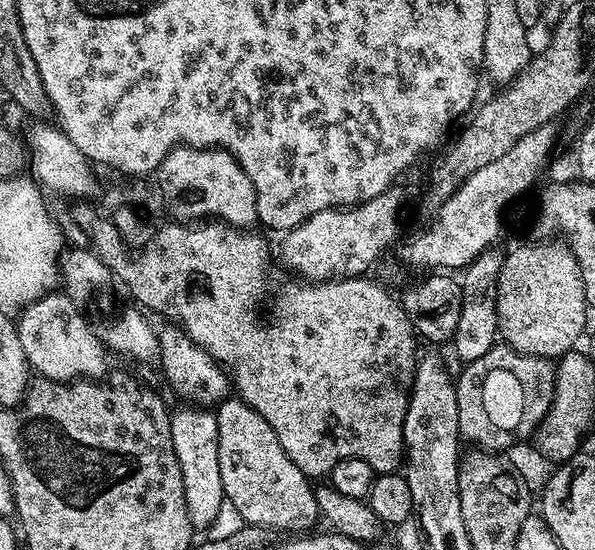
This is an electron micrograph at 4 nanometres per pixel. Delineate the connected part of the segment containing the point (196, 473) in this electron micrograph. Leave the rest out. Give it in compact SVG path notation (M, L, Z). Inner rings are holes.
M180 409L171 414L174 455L182 477L188 521L193 530L204 531L218 515L218 507L226 500L222 487L222 471L218 471L218 429L215 412L204 409Z

